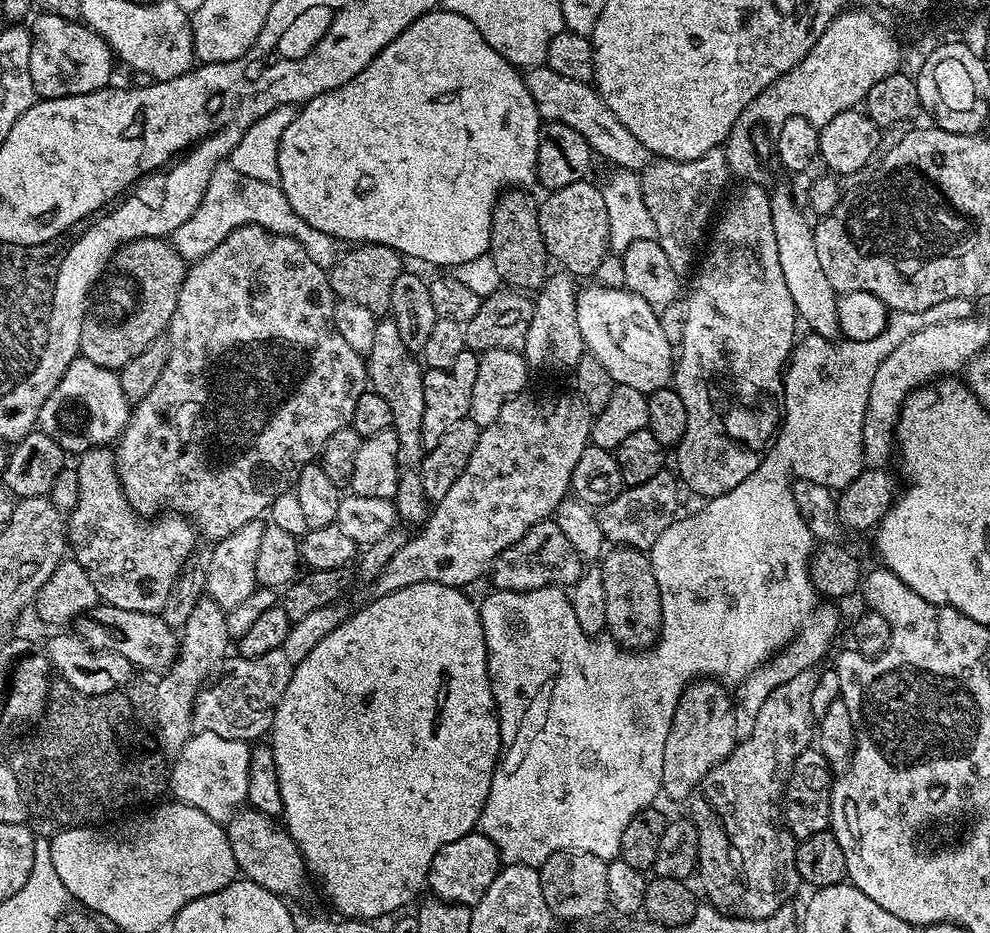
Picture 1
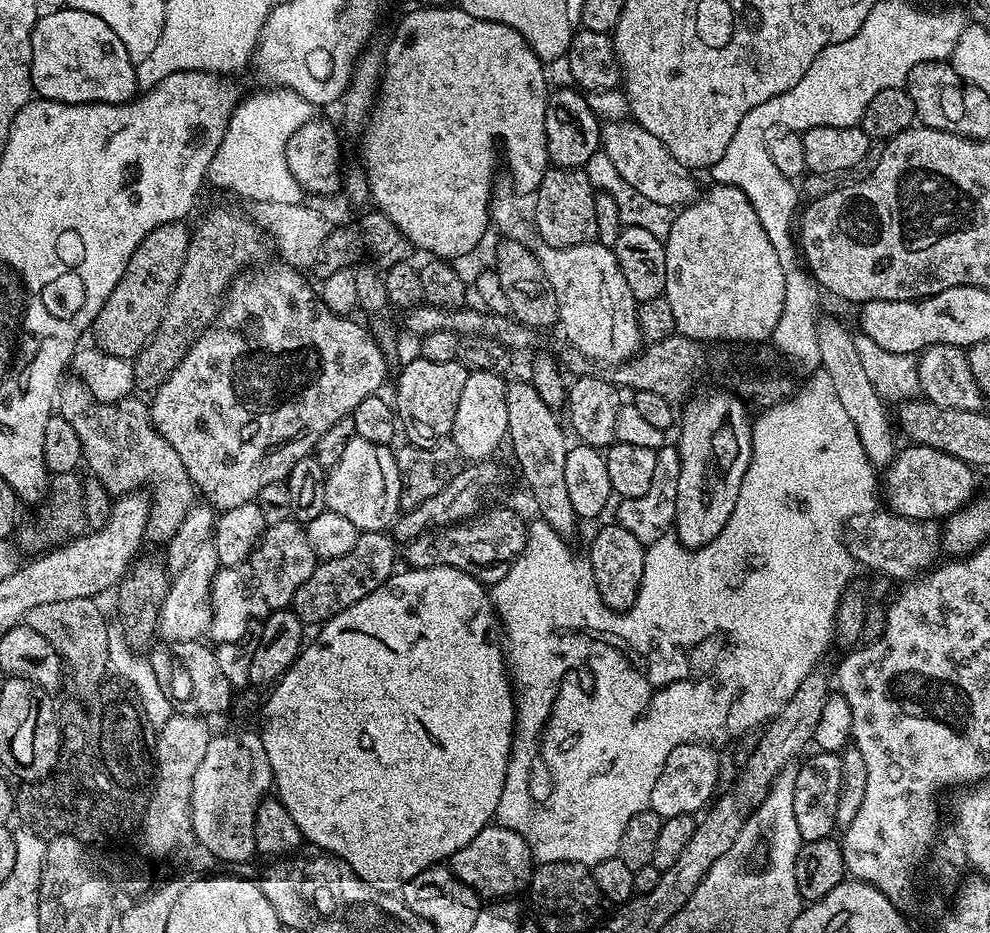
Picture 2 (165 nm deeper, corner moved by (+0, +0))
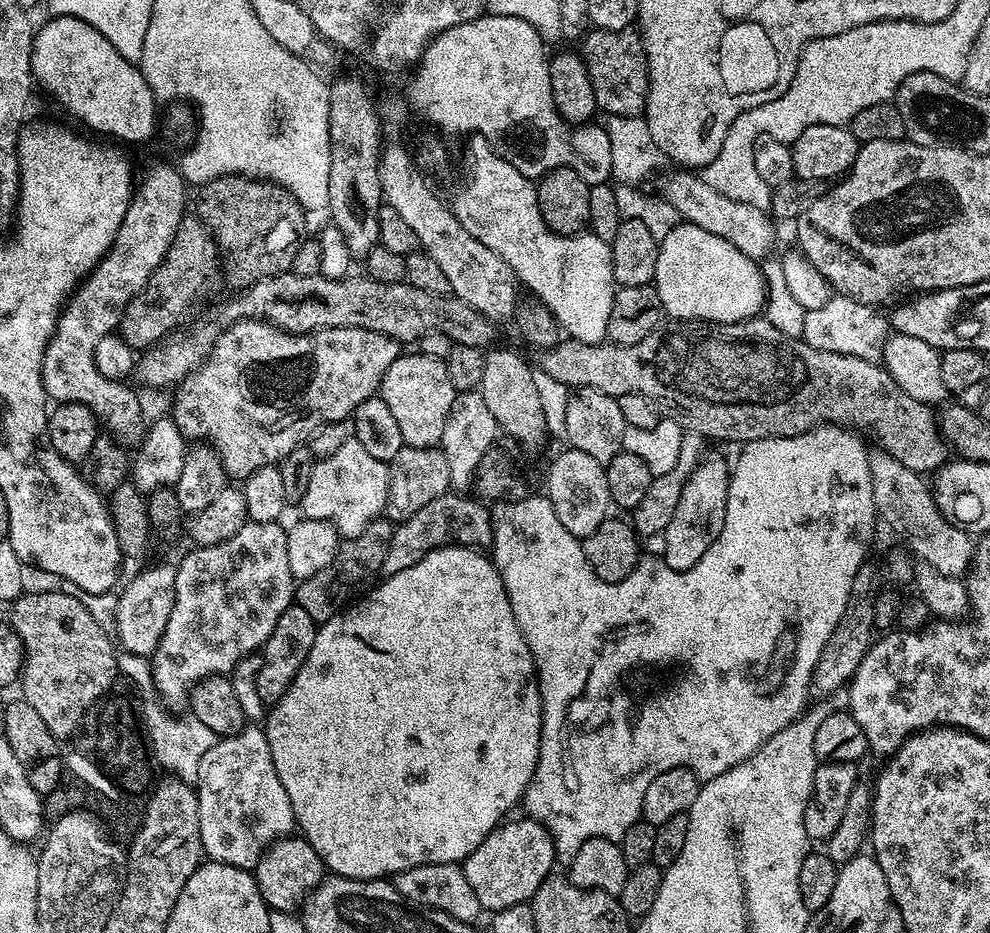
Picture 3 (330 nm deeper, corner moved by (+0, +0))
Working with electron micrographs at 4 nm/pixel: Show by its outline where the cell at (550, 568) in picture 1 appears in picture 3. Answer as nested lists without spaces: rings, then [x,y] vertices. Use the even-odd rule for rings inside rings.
[[[452,490],[443,492],[441,496],[434,498],[434,502],[429,502],[427,506],[422,506],[422,510],[417,510],[412,517],[399,521],[392,529],[387,575],[398,574],[414,566],[426,554],[449,544],[461,544],[463,548],[477,550],[487,549],[492,542],[492,512],[484,509],[485,505],[479,499],[469,496]]]

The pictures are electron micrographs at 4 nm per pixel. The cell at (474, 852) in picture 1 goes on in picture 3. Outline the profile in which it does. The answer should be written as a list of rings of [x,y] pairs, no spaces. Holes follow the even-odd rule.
[[[523,819],[501,823],[462,862],[466,882],[470,882],[481,909],[489,913],[529,903],[538,886],[542,886],[547,876],[553,875],[555,868],[552,867],[557,867],[551,834],[537,820]]]

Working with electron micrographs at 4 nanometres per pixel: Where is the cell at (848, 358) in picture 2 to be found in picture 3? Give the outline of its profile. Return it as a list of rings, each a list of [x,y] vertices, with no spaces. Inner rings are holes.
[[[876,446],[869,451],[868,465],[874,486],[876,515],[888,523],[888,528],[906,545],[917,561],[930,565],[947,576],[963,577],[974,559],[974,540],[969,533],[954,526],[938,510],[929,481],[921,473],[906,470],[898,458]]]

